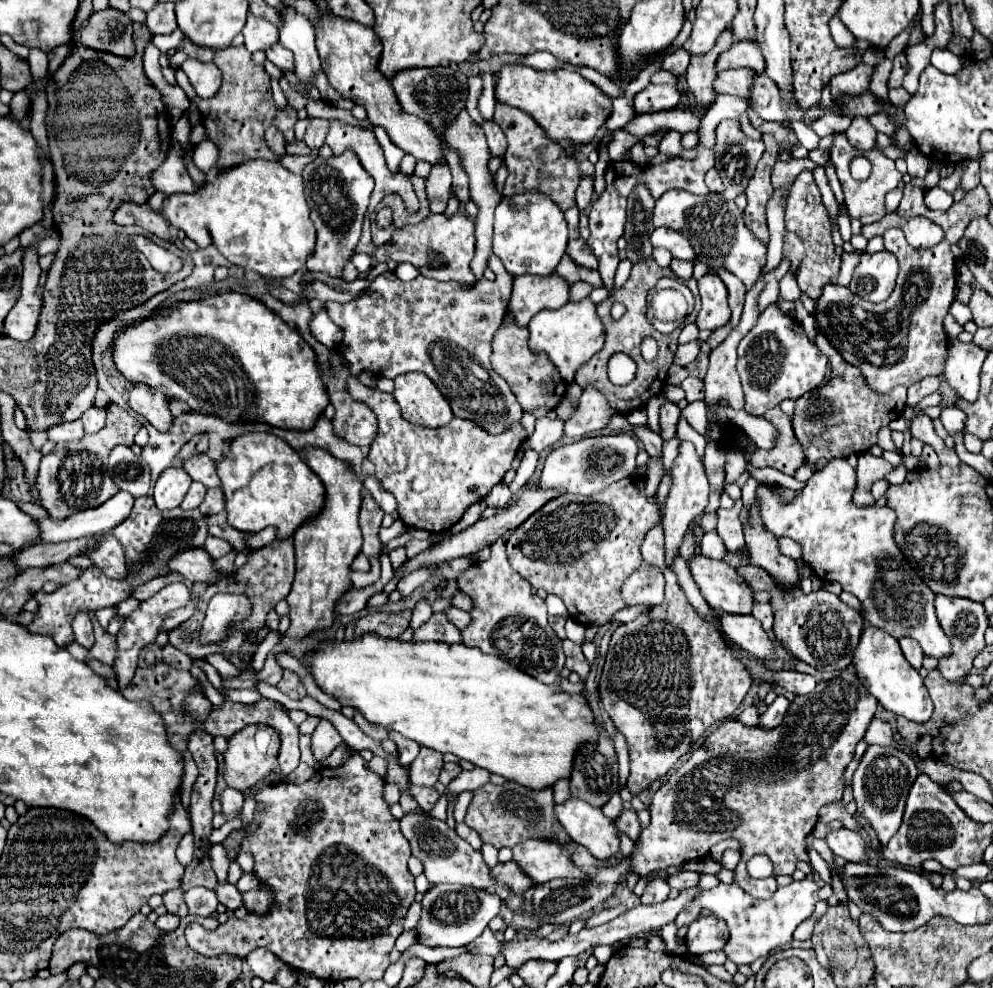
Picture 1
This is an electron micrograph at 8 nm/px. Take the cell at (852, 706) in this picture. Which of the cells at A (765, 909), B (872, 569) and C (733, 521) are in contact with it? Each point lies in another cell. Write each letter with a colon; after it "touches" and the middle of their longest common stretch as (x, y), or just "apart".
A: touches (752, 895)
B: apart
C: apart

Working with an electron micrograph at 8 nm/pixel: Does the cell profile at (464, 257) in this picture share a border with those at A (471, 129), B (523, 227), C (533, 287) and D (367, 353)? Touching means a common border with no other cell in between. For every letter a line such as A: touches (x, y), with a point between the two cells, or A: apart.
A: touches (474, 252)
B: apart
C: apart
D: touches (448, 280)

